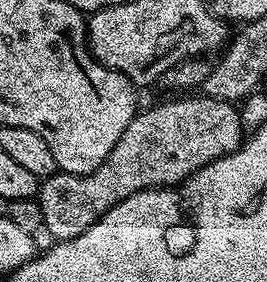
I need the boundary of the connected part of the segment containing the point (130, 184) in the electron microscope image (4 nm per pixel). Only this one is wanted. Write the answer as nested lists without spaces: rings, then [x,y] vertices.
[[[179,96],[176,102],[165,102],[155,106],[152,110],[136,113],[135,119],[121,132],[121,140],[109,152],[109,156],[99,165],[92,174],[64,174],[55,173],[51,178],[42,179],[37,201],[43,217],[43,230],[52,234],[55,242],[68,242],[74,238],[83,237],[91,225],[105,212],[109,212],[121,200],[131,198],[142,190],[151,190],[151,182],[159,182],[163,178],[163,142],[167,146],[195,146],[199,150],[199,158],[208,158],[216,162],[226,154],[238,150],[245,141],[245,127],[240,118],[240,111],[232,103],[222,102],[220,98],[206,96]]]

